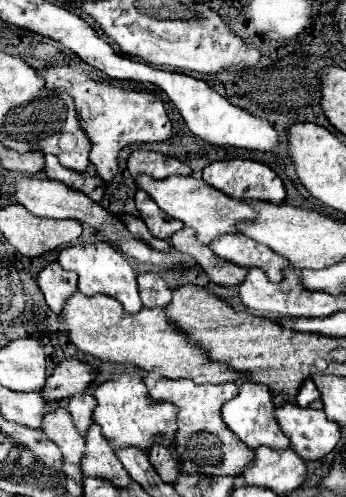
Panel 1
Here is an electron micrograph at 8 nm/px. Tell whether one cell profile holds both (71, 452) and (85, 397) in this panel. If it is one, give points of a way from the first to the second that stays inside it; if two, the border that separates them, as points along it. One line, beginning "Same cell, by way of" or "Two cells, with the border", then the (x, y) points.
Two cells, with the border (67, 408), (70, 411), (71, 419), (73, 419), (75, 427), (78, 429), (79, 435), (85, 437)

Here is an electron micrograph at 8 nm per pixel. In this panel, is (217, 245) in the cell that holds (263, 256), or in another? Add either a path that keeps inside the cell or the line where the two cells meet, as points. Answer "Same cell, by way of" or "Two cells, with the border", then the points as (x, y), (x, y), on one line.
Same cell, by way of (264, 259), (256, 262)

